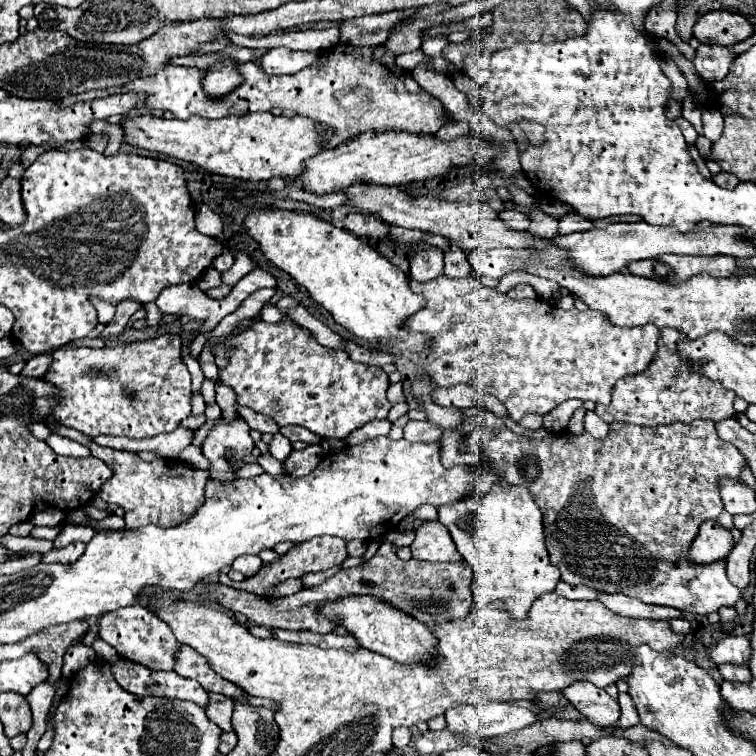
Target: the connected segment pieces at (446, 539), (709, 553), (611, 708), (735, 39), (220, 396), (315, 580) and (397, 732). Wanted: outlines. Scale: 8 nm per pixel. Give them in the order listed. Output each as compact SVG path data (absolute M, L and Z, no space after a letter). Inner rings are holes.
M440 521L422 523L416 529L416 539L410 545L412 557L422 561L460 561L462 555L456 551L456 545L448 529Z
M706 521L700 525L700 533L694 539L686 559L692 563L714 563L718 559L726 559L732 547L732 533L724 531L724 527L716 521Z
M576 681L562 693L590 723L598 727L614 725L620 719L620 705L604 689L588 681Z
M710 11L694 25L694 37L700 43L718 43L724 47L736 45L754 33L754 25L732 11Z
M216 381L216 403L222 409L224 421L234 421L238 417L236 413L236 393L230 387L224 387L220 381Z
M335 566L330 569L326 569L326 571L320 571L320 573L308 573L308 575L304 575L304 577L302 577L302 581L304 581L304 585L306 585L306 587L314 587L314 585L320 585L322 581L330 579L330 577L339 570L340 566Z
M408 727L395 728L392 734L393 746L397 749L403 749L411 741L411 737L412 733Z

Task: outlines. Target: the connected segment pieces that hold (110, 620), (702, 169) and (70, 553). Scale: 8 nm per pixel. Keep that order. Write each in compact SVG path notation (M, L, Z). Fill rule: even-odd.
M142 605L120 607L116 611L104 613L102 623L100 623L100 637L108 645L112 645L122 659L136 661L148 669L166 671L174 669L174 655L180 645L178 645L176 637L172 635L172 631L168 629L168 625L164 625L150 609L146 609Z
M688 145L689 153L697 165L698 171L707 179L712 179L713 175L710 173L706 166L705 159L698 153L694 145Z
M70 543L66 545L64 549L58 549L58 551L50 551L50 553L44 553L44 563L74 563L80 559L80 555L86 551L86 545L84 543Z

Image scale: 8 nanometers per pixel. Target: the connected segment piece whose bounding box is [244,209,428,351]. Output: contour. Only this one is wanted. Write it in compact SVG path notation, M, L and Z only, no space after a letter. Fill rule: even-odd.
M284 209L250 211L244 219L244 229L276 267L306 287L310 297L356 337L366 341L396 337L400 349L426 349L428 339L424 339L422 333L410 333L400 327L402 321L420 311L426 301L422 295L410 291L406 273L394 267L366 241L360 241L346 229L334 227L330 221L322 221L310 213Z

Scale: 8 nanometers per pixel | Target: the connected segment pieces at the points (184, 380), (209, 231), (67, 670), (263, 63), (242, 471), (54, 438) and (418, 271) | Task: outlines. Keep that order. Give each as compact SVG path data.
M164 333L156 339L122 343L116 347L74 347L74 349L56 349L52 351L52 363L44 373L44 381L58 389L58 403L52 407L50 417L72 427L88 437L96 435L122 435L130 439L144 439L160 433L174 431L190 415L190 373L180 359L182 337L180 333Z
M198 205L196 207L196 229L208 237L220 237L222 235L222 219L208 205Z
M76 643L74 647L70 647L64 655L64 663L62 663L62 675L66 677L74 677L82 667L86 667L90 661L96 659L96 653L92 647L86 647L84 643Z
M274 47L260 59L260 67L266 75L284 75L296 73L316 61L318 51L292 51L286 47Z
M258 463L245 464L240 469L234 471L237 478L254 478L264 473L264 469Z
M48 435L46 443L58 453L58 455L70 455L70 457L88 457L90 449L68 439L68 437L60 437L60 435Z
M424 247L410 259L410 275L422 283L442 275L442 267L442 249L438 247Z

